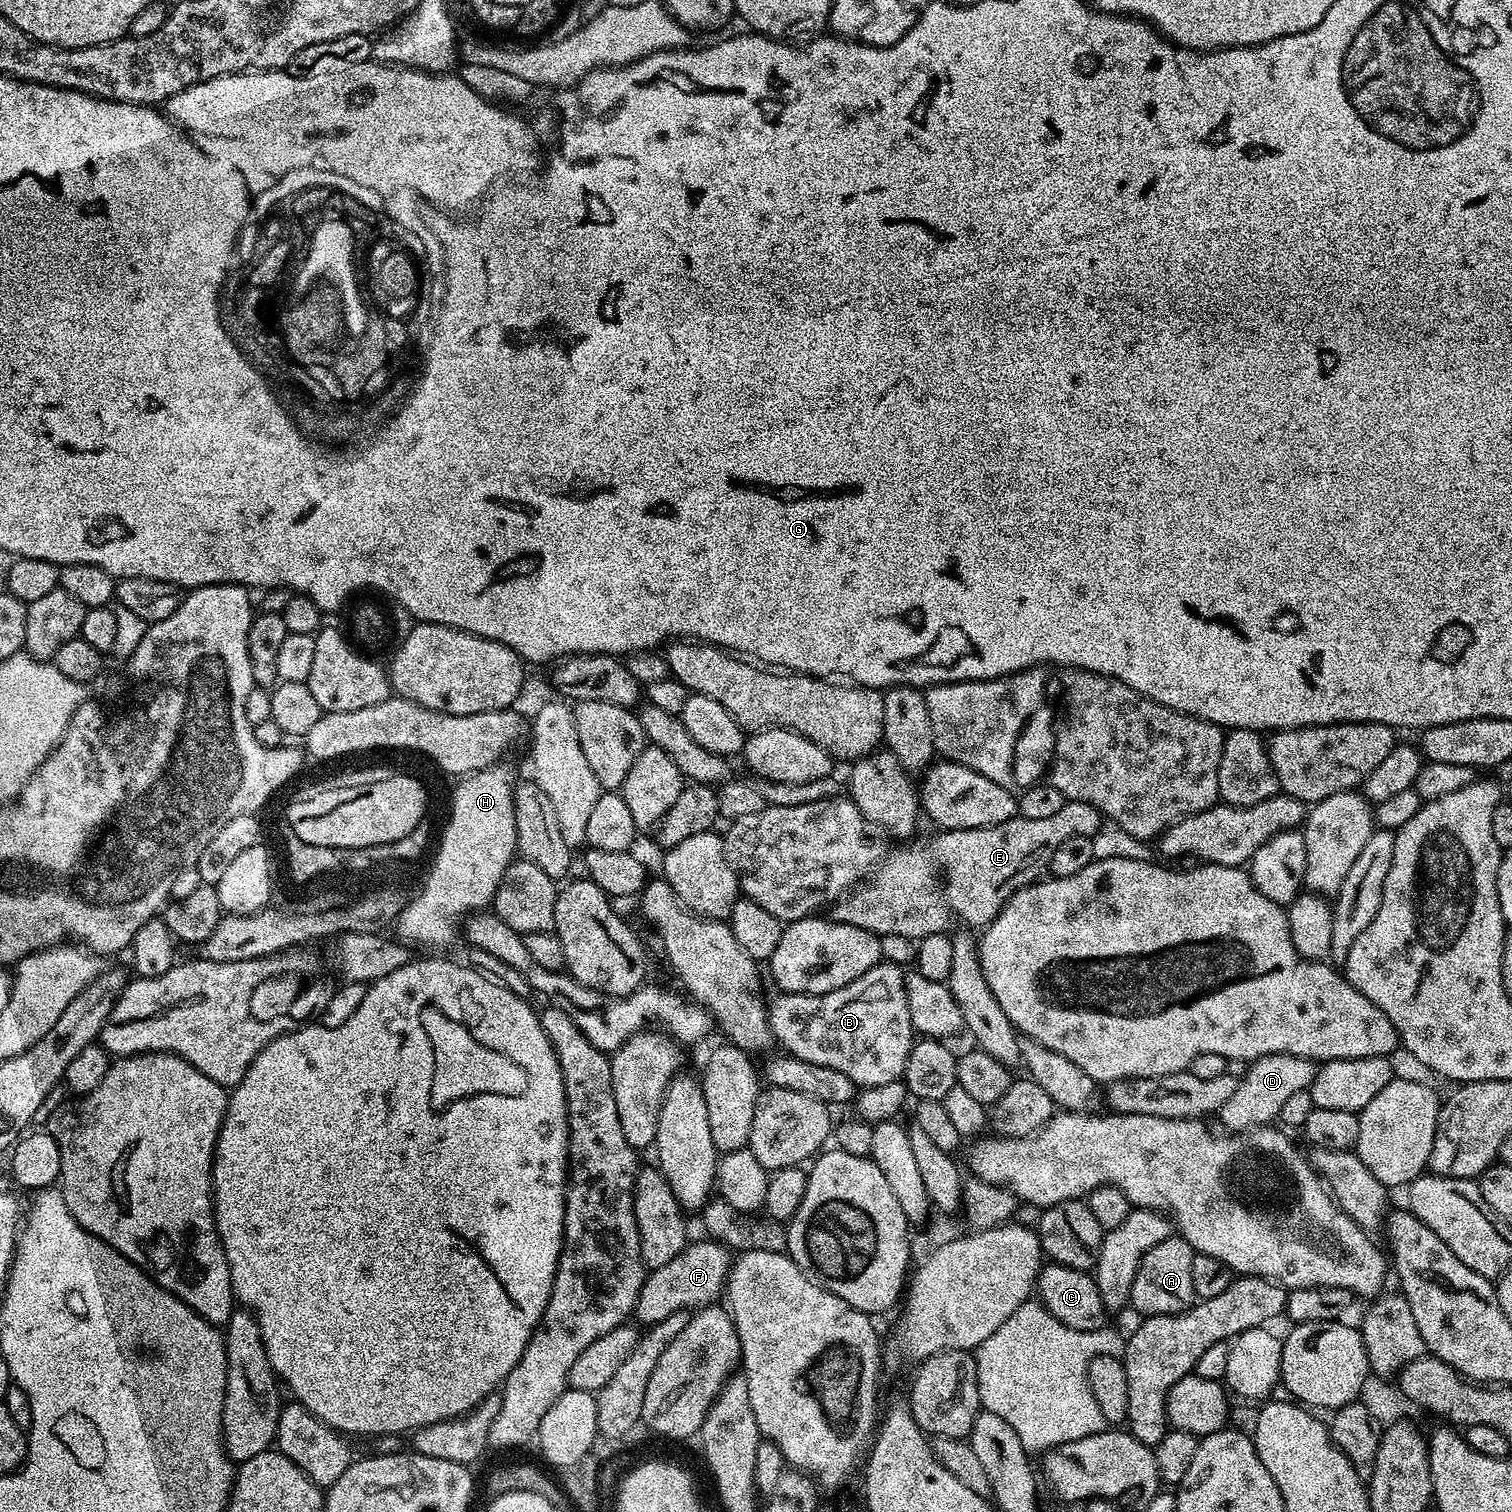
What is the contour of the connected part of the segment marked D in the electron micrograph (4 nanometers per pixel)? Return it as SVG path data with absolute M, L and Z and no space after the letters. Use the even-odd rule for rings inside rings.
M1290 1054L1259 1056L1247 1065L1248 1073L1237 1083L1234 1094L1220 1107L1218 1119L1229 1133L1246 1132L1249 1128L1263 1128L1279 1117L1282 1106L1298 1090L1309 1090L1316 1077L1318 1064L1315 1060L1303 1060Z

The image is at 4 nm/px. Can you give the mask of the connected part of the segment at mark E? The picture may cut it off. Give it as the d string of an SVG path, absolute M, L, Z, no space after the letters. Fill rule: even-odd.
M1068 800L1062 806L1062 810L1056 811L1050 818L1026 818L1017 814L993 828L937 831L935 833L937 836L925 844L913 846L912 868L908 865L906 857L890 857L888 864L881 863L863 881L862 886L831 905L831 919L839 924L870 930L878 937L886 934L902 934L902 938L910 938L915 942L930 938L930 934L947 933L948 927L952 924L952 915L956 915L964 923L961 925L969 929L983 930L1004 909L1004 903L1012 895L1028 884L1037 883L1049 871L1051 858L1062 842L1072 837L1093 837L1101 823L1102 814L1097 808L1086 802Z

